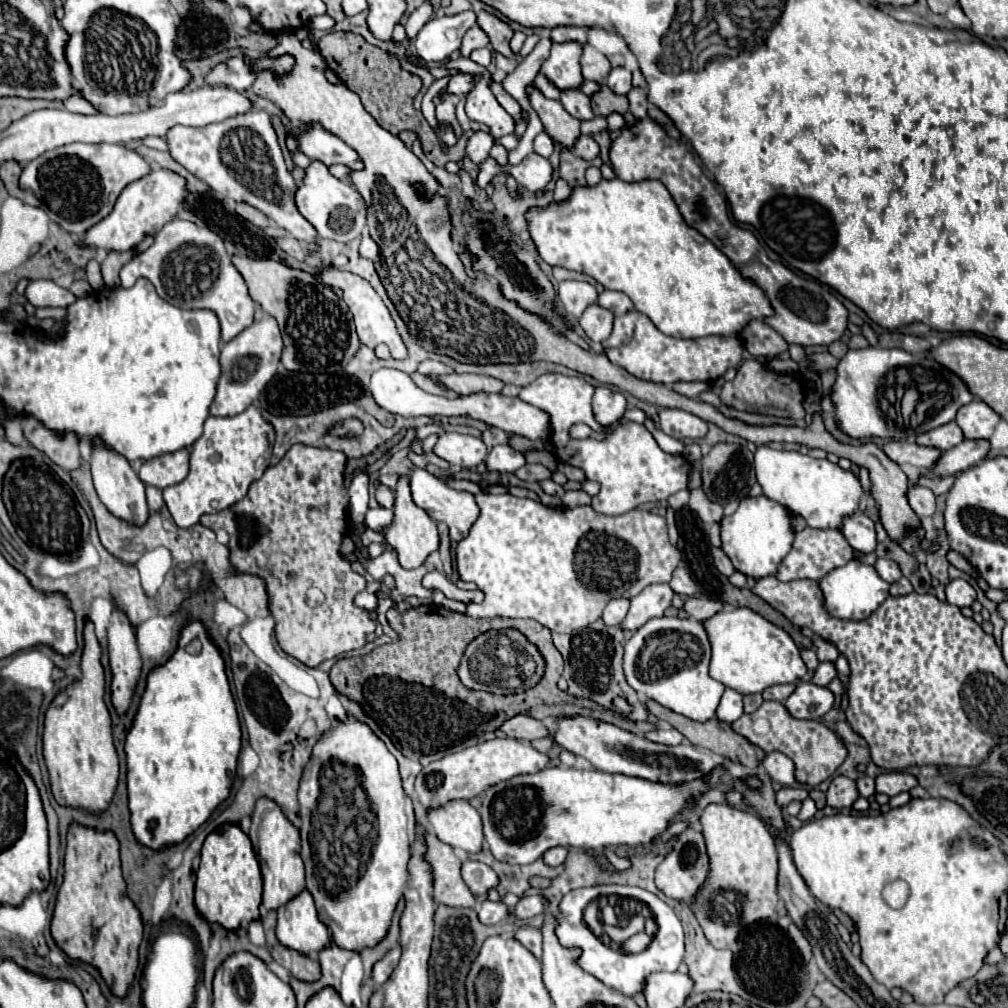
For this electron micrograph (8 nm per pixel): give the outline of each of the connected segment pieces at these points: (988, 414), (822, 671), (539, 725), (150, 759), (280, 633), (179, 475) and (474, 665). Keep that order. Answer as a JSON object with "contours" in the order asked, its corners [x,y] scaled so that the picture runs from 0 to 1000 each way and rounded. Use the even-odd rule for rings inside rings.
{"contours":[[[[964,396],[960,402],[950,406],[948,420],[956,428],[958,436],[982,436],[992,414],[976,398]]],[[[813,658],[813,660],[812,660],[812,664],[808,666],[808,670],[806,670],[804,678],[819,682],[827,672],[829,672],[829,662],[827,662],[825,658]]],[[[510,709],[506,713],[502,713],[496,721],[498,727],[502,727],[504,731],[512,731],[516,735],[530,735],[534,731],[542,731],[544,729],[544,723],[538,715],[534,713],[528,713],[524,709]]],[[[187,618],[181,624],[175,648],[165,660],[155,662],[147,670],[147,680],[133,711],[133,721],[125,731],[127,803],[135,834],[153,844],[161,844],[163,840],[181,836],[190,828],[216,803],[216,799],[228,791],[236,745],[238,717],[224,674],[222,656],[206,634],[202,620]]],[[[292,439],[284,451],[278,455],[276,461],[272,463],[266,463],[262,467],[262,471],[252,477],[246,485],[246,491],[232,499],[230,503],[218,507],[218,509],[212,509],[212,511],[202,511],[198,515],[198,519],[206,525],[224,525],[226,531],[228,531],[228,537],[226,537],[226,545],[228,545],[228,561],[234,568],[248,568],[248,570],[254,570],[262,576],[264,580],[264,590],[266,590],[266,602],[268,602],[268,610],[272,614],[272,628],[274,628],[274,634],[276,634],[276,640],[280,642],[282,648],[286,648],[288,652],[296,654],[300,660],[304,662],[315,662],[319,656],[323,654],[331,654],[333,650],[337,648],[345,648],[345,646],[351,646],[351,644],[359,644],[363,638],[365,638],[365,630],[371,628],[373,620],[371,616],[367,614],[367,608],[361,606],[361,604],[355,604],[351,602],[351,590],[361,586],[363,582],[363,574],[355,568],[349,566],[347,559],[339,555],[337,551],[337,539],[339,539],[339,531],[343,527],[343,503],[345,503],[345,489],[341,485],[341,463],[343,463],[343,451],[339,447],[331,447],[327,443],[310,443],[310,441],[302,441],[302,439]],[[310,588],[317,588],[317,594],[312,594]]],[[[179,445],[177,449],[167,449],[165,453],[155,453],[145,457],[137,473],[141,479],[163,485],[179,479],[187,471],[187,447]]],[[[486,626],[464,640],[454,670],[456,676],[466,684],[478,684],[492,689],[506,689],[530,682],[534,678],[534,672],[538,672],[538,666],[538,650],[514,626]]]]}

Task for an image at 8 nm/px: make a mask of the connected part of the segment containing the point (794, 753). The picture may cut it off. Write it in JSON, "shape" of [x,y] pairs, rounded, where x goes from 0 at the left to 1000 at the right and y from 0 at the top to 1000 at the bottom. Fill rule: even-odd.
{"shape":[[[758,695],[752,705],[744,709],[736,709],[732,715],[726,717],[726,723],[738,729],[744,737],[752,739],[760,747],[774,745],[788,755],[788,771],[794,779],[810,781],[817,773],[821,773],[839,753],[839,741],[829,731],[825,723],[821,723],[813,715],[796,715],[788,713],[782,703],[772,695]]]}

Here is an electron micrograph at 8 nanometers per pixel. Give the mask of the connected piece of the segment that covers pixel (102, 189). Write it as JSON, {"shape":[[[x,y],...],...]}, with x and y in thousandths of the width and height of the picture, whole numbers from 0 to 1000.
{"shape":[[[69,142],[42,152],[22,166],[20,186],[36,193],[48,215],[63,229],[81,233],[87,225],[103,217],[125,184],[147,172],[147,162],[139,152],[111,142]]]}

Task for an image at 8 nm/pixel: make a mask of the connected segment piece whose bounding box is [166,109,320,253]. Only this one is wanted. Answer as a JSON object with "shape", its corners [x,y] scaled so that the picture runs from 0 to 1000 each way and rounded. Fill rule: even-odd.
{"shape":[[[248,108],[242,114],[226,116],[218,122],[210,122],[204,126],[175,124],[173,128],[169,128],[165,138],[169,144],[169,154],[179,164],[183,164],[192,176],[204,180],[214,189],[214,193],[252,203],[254,207],[264,211],[270,219],[274,219],[278,225],[282,225],[292,237],[308,241],[308,245],[304,243],[308,251],[315,249],[317,235],[292,203],[294,180],[286,172],[268,114],[264,110]],[[226,132],[228,132],[228,156],[222,146]]]}

